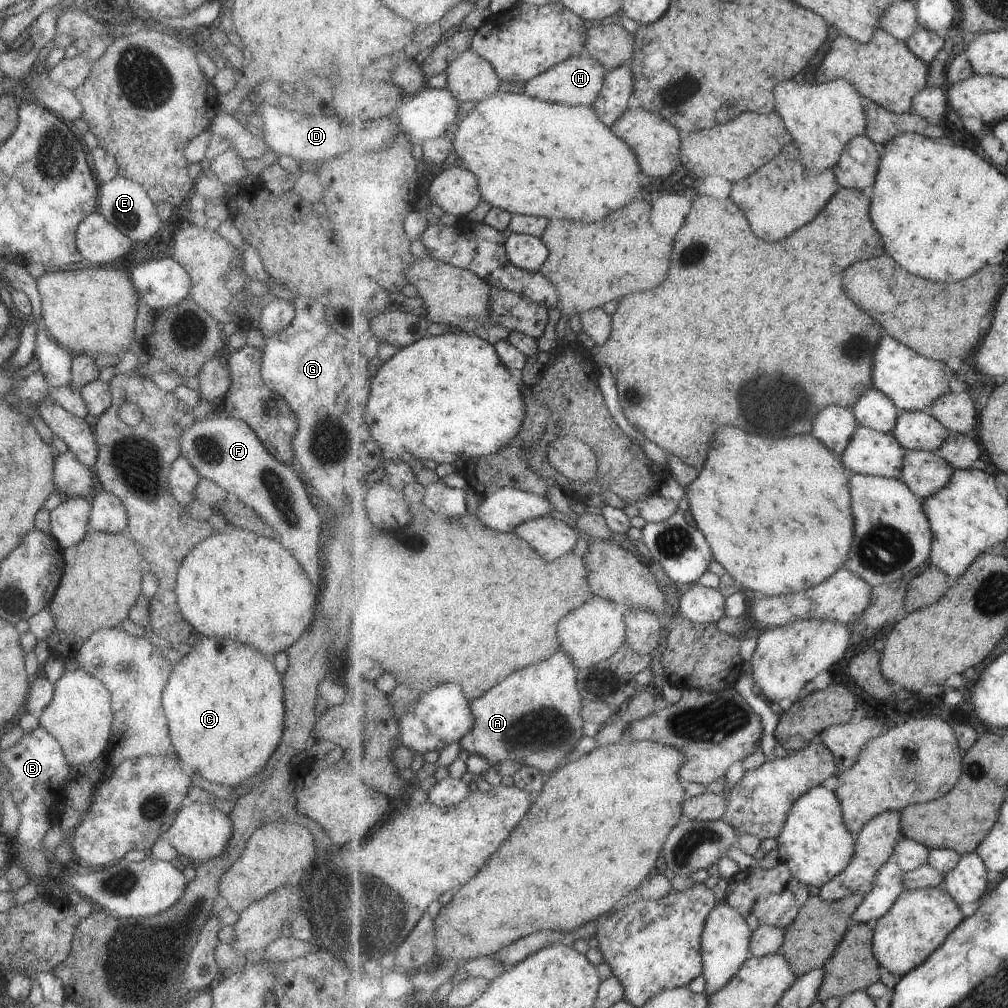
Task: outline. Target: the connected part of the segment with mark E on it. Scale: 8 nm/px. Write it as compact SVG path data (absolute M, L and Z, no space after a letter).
M115 175L111 180L101 184L98 191L97 212L131 242L137 242L137 240L143 242L159 230L161 222L157 217L155 206L156 204L149 198L144 188L123 176Z

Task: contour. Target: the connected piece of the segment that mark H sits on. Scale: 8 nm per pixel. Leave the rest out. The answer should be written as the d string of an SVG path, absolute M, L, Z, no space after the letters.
M583 54L578 57L568 58L557 66L553 66L525 83L524 92L535 98L551 101L554 103L565 103L568 105L585 105L592 107L595 100L599 98L599 92L603 90L607 68L599 60Z

